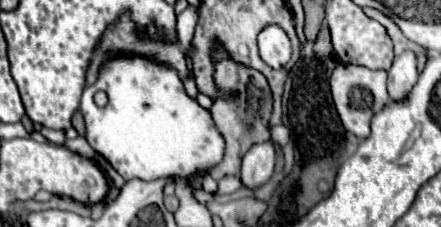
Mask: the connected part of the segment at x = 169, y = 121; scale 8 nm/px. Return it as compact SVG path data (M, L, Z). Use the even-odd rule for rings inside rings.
M115 53L105 59L99 67L97 81L83 93L81 111L85 117L85 139L89 145L103 155L123 179L185 179L191 181L197 173L205 173L213 169L225 151L223 135L215 127L209 109L203 109L197 99L189 97L179 73L169 63L159 63L141 55ZM97 91L105 91L109 103L105 107L97 107L93 103L93 95Z

